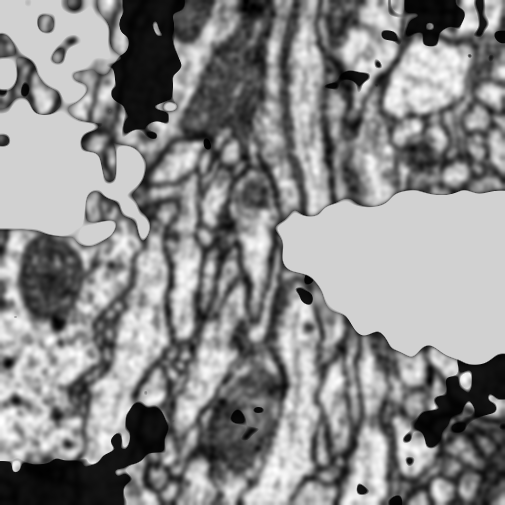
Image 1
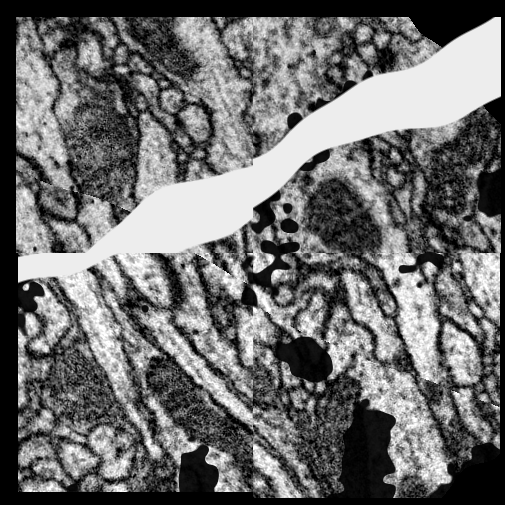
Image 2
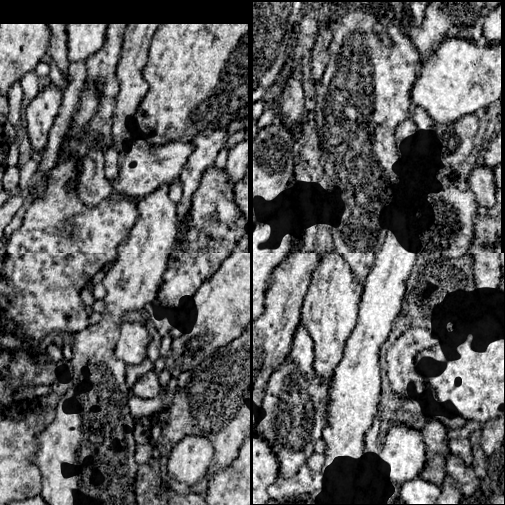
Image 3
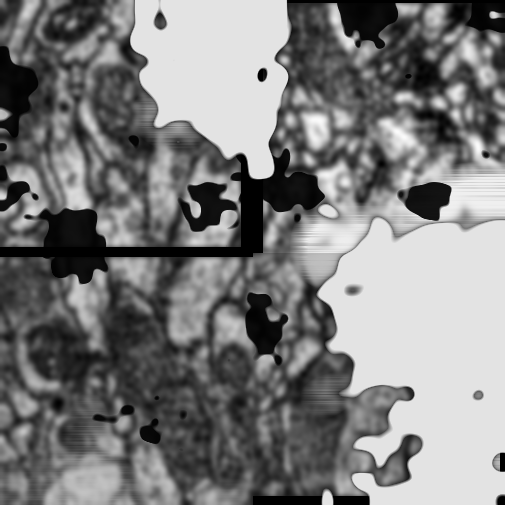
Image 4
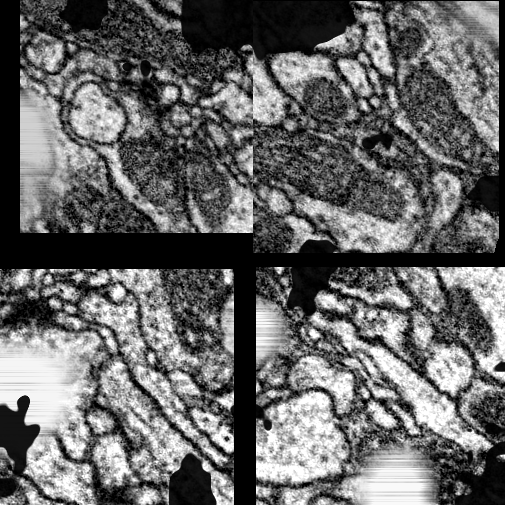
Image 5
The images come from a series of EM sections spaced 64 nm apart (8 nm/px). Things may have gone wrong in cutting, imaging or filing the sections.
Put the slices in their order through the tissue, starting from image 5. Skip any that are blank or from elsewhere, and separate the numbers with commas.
5, 4, 3, 2, 1

